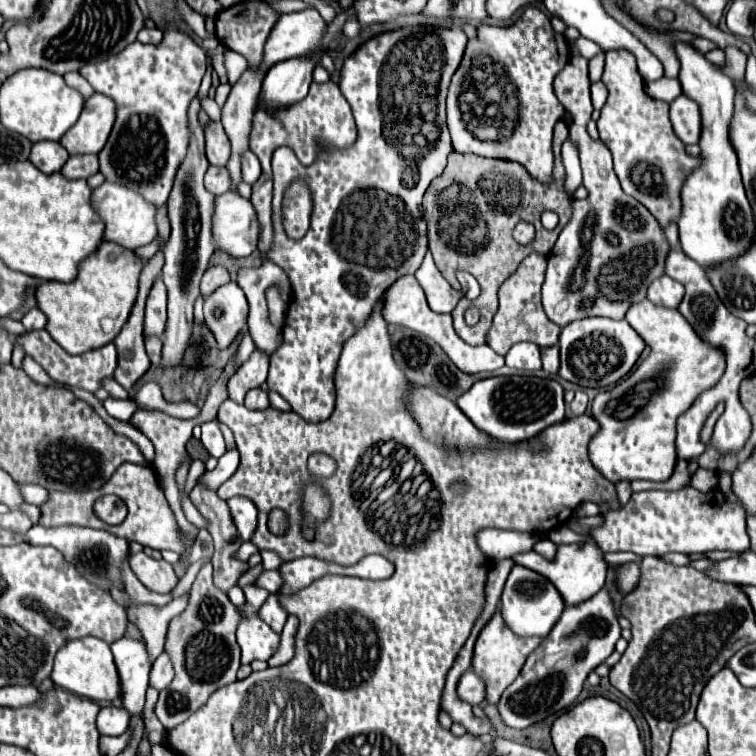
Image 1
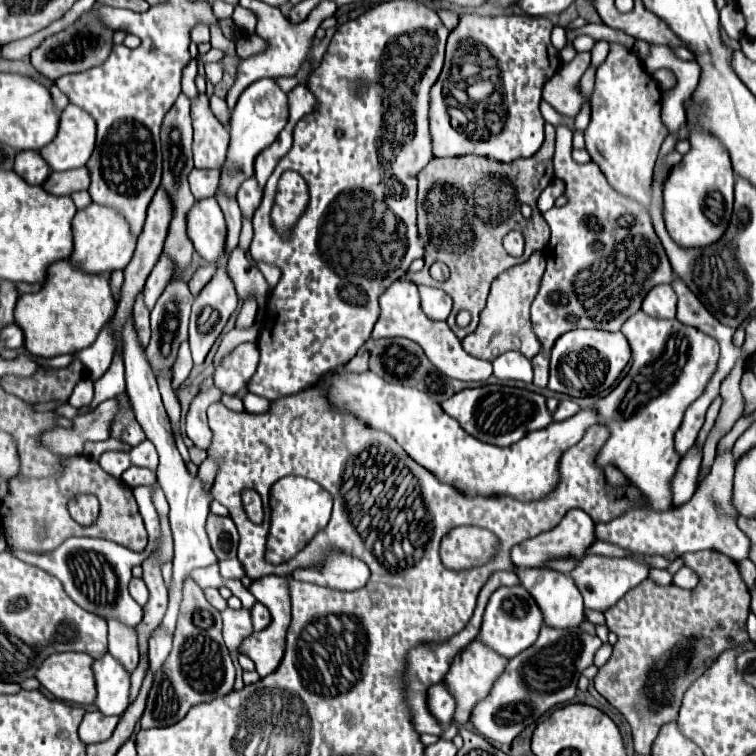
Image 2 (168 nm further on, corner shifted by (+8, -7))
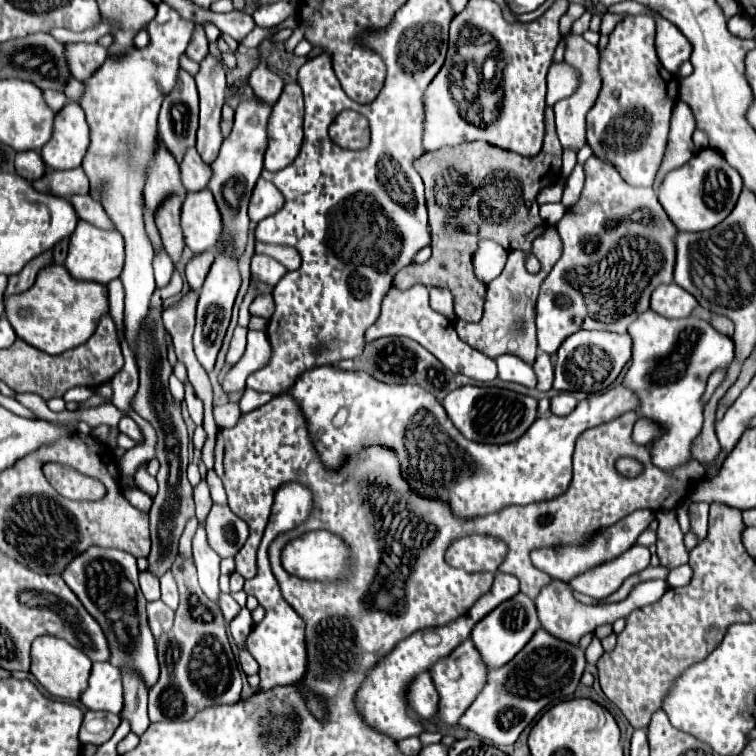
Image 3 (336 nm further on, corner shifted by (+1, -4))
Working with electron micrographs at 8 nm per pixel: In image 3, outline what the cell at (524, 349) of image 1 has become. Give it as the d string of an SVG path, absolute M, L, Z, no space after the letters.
M500 355L496 359L496 365L498 365L498 379L500 381L518 383L518 385L524 385L528 389L536 387L536 375L532 373L532 365L524 363L520 357Z

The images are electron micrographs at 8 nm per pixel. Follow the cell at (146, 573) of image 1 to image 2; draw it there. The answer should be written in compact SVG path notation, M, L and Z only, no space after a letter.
M131 578L131 582L129 582L129 594L141 606L145 606L147 600L149 600L149 590L147 590L147 586L145 586L145 582L141 578Z

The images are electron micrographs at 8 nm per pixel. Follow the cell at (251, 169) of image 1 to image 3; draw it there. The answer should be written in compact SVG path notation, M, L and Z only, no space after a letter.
M258 179L256 189L252 191L248 215L254 223L258 223L258 221L274 215L278 209L282 209L282 205L284 205L284 195L272 183Z

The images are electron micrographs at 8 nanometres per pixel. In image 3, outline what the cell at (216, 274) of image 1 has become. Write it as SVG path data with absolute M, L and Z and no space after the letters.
M210 249L210 251L194 255L186 263L186 281L188 281L188 285L192 289L200 289L202 287L206 275L208 275L208 269L210 269L210 265L214 261L214 257L216 257L216 253L214 253L214 249Z

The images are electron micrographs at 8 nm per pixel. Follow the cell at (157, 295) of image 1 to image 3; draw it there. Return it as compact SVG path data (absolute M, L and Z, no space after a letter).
M172 195L166 197L156 211L156 227L160 231L162 245L174 263L178 263L184 249L184 237L180 229L180 205L182 205L180 195L178 197Z

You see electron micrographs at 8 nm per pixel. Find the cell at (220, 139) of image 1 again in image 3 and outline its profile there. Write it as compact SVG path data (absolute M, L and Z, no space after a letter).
M208 53L200 61L200 71L196 73L196 85L200 93L200 127L196 149L206 163L212 163L218 157L218 149L222 145L220 133L220 111L224 105L224 89L226 77L224 67L216 55Z

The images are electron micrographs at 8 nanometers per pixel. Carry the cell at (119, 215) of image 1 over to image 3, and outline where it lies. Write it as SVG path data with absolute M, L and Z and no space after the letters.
M78 221L76 231L70 237L68 257L64 261L66 271L78 281L96 281L108 285L108 281L120 277L124 267L124 239L118 231L102 231L86 221Z

